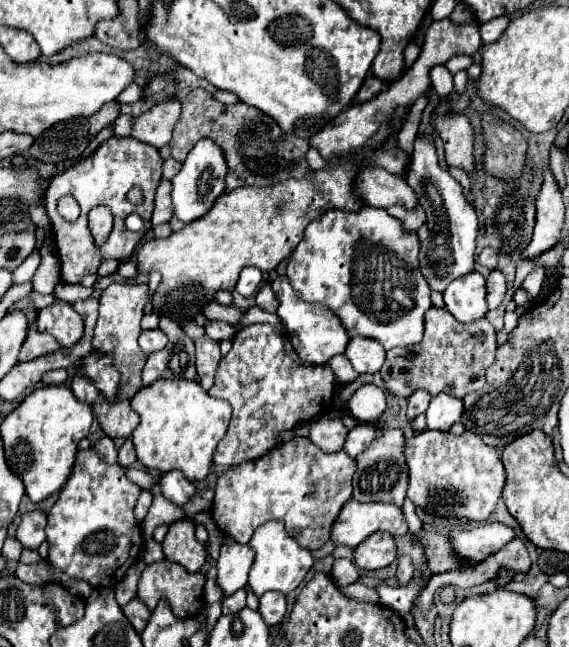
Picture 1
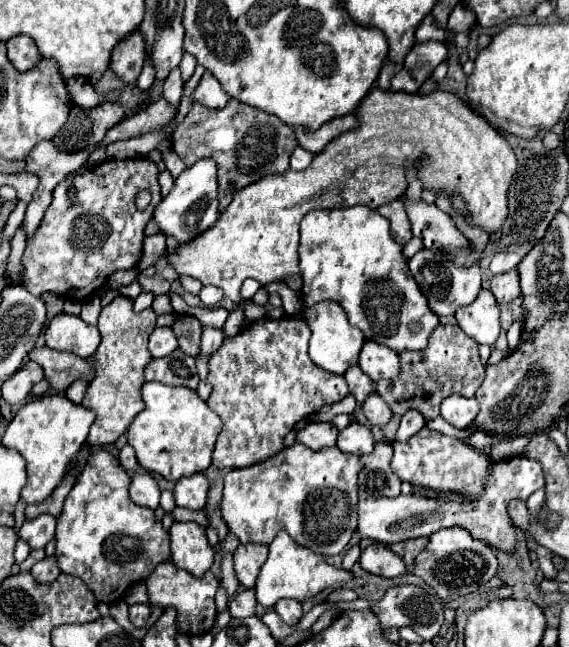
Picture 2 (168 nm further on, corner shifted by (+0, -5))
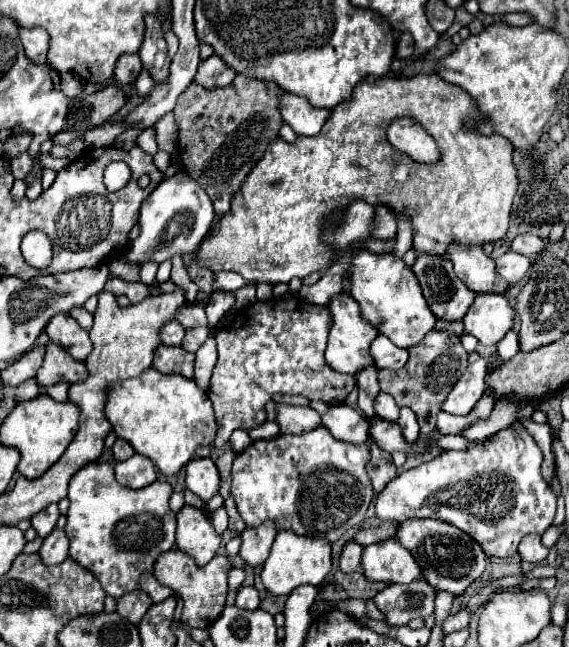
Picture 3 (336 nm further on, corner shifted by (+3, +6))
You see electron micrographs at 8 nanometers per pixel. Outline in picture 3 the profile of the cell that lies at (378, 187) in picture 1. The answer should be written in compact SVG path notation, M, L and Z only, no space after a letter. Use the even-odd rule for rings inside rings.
M450 245L448 259L454 265L454 273L468 285L468 289L474 289L474 293L500 293L504 295L508 291L508 283L496 273L496 263L484 255L480 247L462 247L462 245Z

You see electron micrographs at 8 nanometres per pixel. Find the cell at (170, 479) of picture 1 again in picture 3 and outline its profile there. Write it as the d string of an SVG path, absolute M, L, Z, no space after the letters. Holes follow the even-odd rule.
M210 457L192 459L186 465L186 487L194 491L202 501L208 501L218 493L220 473Z

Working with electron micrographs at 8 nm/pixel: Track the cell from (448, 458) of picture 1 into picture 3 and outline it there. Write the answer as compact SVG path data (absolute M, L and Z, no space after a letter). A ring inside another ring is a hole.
M372 417L368 421L370 421L370 439L374 439L376 445L380 445L380 449L384 449L388 453L392 453L392 451L408 453L408 451L424 449L428 445L424 439L418 439L412 445L406 443L402 433L400 433L398 423L390 423L390 421L384 421L380 417Z

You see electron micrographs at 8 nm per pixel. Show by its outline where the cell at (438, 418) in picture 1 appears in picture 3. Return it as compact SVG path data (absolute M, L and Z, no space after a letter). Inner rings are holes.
M478 359L470 363L466 373L460 377L460 381L446 397L442 409L450 415L468 415L482 397L482 393L486 391L486 383L484 383L486 371L488 371L486 359Z

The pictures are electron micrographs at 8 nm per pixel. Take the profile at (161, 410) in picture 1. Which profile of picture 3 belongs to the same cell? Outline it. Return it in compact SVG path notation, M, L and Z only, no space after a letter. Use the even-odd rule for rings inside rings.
M150 367L140 377L108 385L108 393L106 415L116 437L128 441L136 453L150 457L164 475L176 475L198 447L214 443L218 429L212 403L192 379L162 375Z

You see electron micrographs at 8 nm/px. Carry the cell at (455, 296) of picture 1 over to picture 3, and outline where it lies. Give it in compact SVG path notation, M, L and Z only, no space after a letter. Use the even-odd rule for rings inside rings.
M478 295L474 305L470 307L470 311L466 313L464 317L464 329L466 333L474 335L478 339L478 343L482 345L496 345L514 325L514 317L516 317L516 311L512 309L512 305L508 303L508 299L504 295Z

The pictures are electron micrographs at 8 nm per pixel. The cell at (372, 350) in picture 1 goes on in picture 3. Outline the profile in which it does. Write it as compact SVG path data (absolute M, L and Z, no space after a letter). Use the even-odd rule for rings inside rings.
M378 335L374 339L370 353L378 369L402 369L408 361L408 351L392 345L392 341L388 341L388 337L384 335Z

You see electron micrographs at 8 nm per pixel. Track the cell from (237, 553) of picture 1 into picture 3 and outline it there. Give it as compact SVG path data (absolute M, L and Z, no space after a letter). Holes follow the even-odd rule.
M264 521L260 527L254 527L254 529L244 529L240 557L252 567L262 565L268 559L276 533L278 529L276 525L272 525L272 521Z

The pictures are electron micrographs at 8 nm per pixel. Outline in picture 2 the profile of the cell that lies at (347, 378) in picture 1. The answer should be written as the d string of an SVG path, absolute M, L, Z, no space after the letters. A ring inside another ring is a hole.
M351 366L351 368L347 368L347 372L345 372L345 380L347 380L347 386L351 388L351 394L357 398L359 404L367 398L367 394L371 394L371 392L375 390L373 382L361 372L359 366Z

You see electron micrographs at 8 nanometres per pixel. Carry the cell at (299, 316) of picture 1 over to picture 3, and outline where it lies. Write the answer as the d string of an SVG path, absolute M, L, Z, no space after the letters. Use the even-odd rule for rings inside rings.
M338 293L332 297L330 305L328 305L330 313L332 313L332 329L328 335L328 347L326 347L326 363L340 371L340 373L348 373L348 375L356 375L362 369L366 369L368 365L374 365L372 355L370 355L370 345L376 339L376 329L372 329L372 325L368 325L368 321L364 321L364 317L360 317L360 305L356 305L356 301L350 295Z

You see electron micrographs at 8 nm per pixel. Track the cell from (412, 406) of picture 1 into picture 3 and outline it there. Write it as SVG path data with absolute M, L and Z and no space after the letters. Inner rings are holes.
M402 407L398 425L400 425L400 429L404 431L404 439L406 439L406 441L416 441L416 439L418 439L420 429L418 429L418 421L416 421L416 415L412 413L412 409Z

